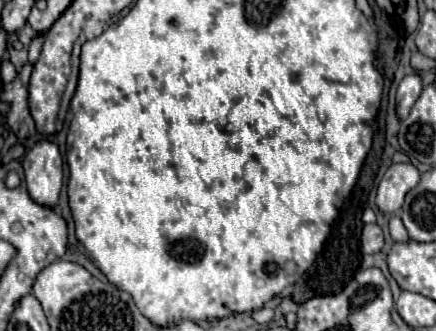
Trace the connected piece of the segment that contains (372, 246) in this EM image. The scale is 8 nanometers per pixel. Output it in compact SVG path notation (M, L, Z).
M365 224L363 226L361 246L363 246L363 252L367 252L367 254L381 252L381 248L383 248L383 232L381 232L381 228L377 224Z

